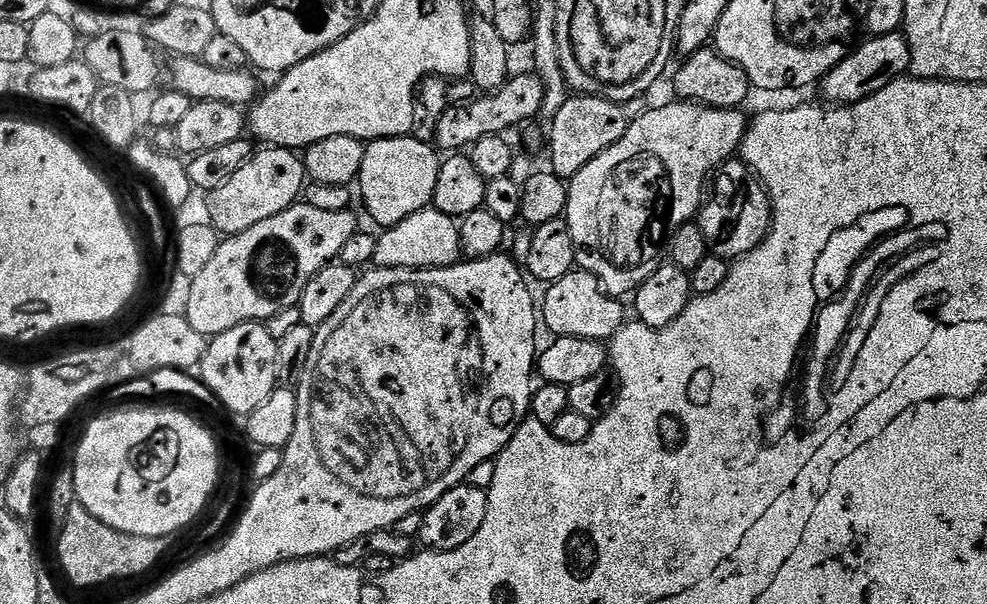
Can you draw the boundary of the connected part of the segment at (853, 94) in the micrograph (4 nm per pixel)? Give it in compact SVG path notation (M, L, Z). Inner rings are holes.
M900 32L872 36L864 45L853 47L848 57L828 71L822 81L824 96L829 105L857 104L882 90L891 80L901 79L910 69L910 46Z

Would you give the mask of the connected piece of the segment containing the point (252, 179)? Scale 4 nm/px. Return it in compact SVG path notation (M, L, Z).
M271 146L257 151L218 190L207 193L207 223L225 237L242 234L242 230L250 230L250 226L258 226L258 222L266 222L266 218L274 218L274 214L282 214L282 210L292 207L301 199L306 183L303 159L291 148L274 148Z

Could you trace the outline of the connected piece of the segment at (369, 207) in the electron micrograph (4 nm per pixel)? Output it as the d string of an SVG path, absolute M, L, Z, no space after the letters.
M409 134L407 136L395 136L394 138L386 138L385 140L374 140L371 141L365 147L364 157L362 158L362 170L358 177L358 185L360 184L360 192L358 188L358 196L364 199L364 208L368 211L368 216L373 220L374 223L380 224L381 229L393 228L398 222L402 222L406 218L410 218L410 214L418 214L423 210L423 208L429 207L432 204L432 199L434 198L434 186L438 186L438 170L440 169L442 160L441 157L436 157L438 155L437 149L433 147L431 143L428 144L424 140L415 140L415 135Z

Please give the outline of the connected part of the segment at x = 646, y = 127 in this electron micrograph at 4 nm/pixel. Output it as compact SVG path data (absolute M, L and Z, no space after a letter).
M687 102L650 110L631 121L626 134L622 134L610 150L602 150L594 162L586 162L586 166L571 177L566 219L570 235L574 237L576 262L583 271L596 276L609 296L624 298L627 292L628 295L635 293L661 268L662 249L670 230L697 219L706 199L706 181L721 164L740 151L750 123L749 117L742 113L734 108L707 108L704 104Z

